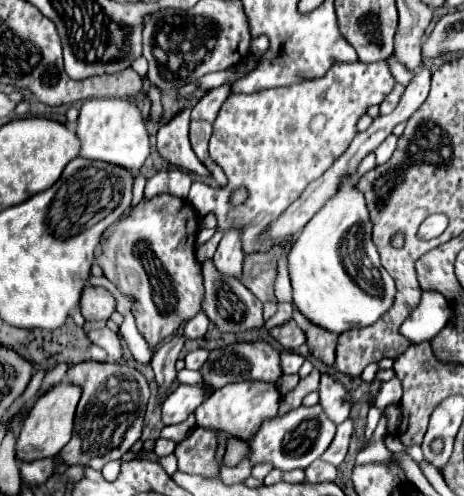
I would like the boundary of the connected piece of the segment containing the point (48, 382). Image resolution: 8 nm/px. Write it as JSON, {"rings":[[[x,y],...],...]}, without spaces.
{"rings":[[[62,364],[62,366],[58,366],[56,370],[52,370],[52,372],[48,372],[46,376],[44,376],[44,382],[42,382],[42,386],[40,386],[40,390],[38,390],[38,396],[42,396],[42,394],[46,394],[54,384],[60,384],[62,382],[62,378],[64,378],[64,374],[66,374],[66,366]]]}

